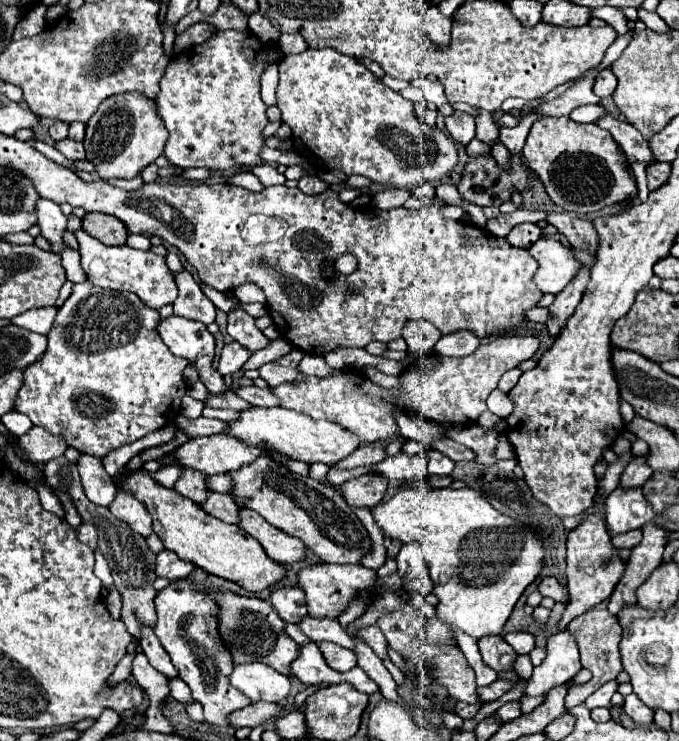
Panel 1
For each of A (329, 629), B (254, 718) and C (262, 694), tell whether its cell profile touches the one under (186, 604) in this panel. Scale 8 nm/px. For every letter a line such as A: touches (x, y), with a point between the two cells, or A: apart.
A: apart
B: touches (235, 710)
C: touches (237, 688)

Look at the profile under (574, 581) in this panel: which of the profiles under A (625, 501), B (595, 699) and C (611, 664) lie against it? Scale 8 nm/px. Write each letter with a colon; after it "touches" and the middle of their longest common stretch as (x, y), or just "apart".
A: touches (606, 525)
B: apart
C: touches (577, 616)

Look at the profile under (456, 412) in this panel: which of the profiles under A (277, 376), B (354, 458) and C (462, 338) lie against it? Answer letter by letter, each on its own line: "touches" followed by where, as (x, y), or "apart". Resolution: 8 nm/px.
A: touches (287, 381)
B: touches (374, 442)
C: touches (456, 356)

